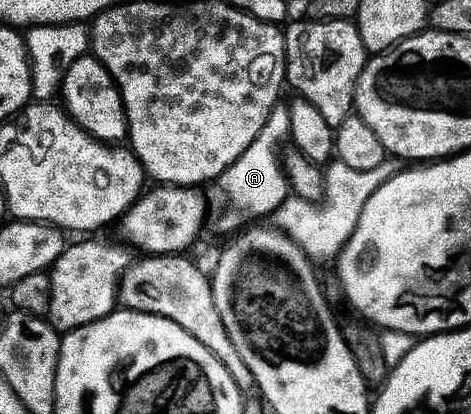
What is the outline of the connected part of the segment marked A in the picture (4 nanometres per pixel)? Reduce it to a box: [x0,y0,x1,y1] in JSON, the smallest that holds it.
[208,102,290,236]

